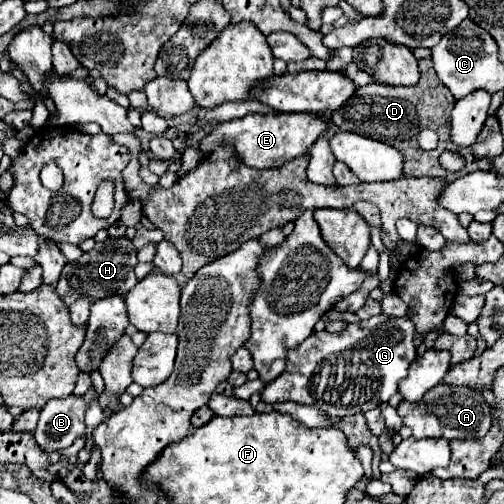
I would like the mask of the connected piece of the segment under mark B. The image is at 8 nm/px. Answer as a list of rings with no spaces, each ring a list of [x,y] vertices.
[[[94,388],[84,396],[68,396],[64,400],[48,400],[40,410],[34,438],[42,452],[56,452],[70,446],[78,436],[84,434],[84,412],[86,404],[94,398]]]

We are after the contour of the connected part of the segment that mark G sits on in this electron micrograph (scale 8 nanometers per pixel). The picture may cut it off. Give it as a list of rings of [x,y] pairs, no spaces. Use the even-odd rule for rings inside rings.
[[[372,316],[356,324],[346,324],[340,334],[314,332],[308,342],[288,352],[284,374],[274,378],[262,390],[262,400],[316,404],[328,416],[354,416],[372,410],[390,400],[398,392],[398,382],[408,374],[408,366],[416,360],[414,324],[410,318]]]

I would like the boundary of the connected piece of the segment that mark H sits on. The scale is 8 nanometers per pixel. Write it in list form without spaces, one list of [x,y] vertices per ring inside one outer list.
[[[108,238],[106,242],[96,242],[94,248],[86,254],[82,254],[78,260],[68,262],[62,270],[60,282],[56,284],[56,292],[60,298],[70,306],[76,298],[86,296],[92,302],[106,298],[106,296],[126,296],[128,290],[138,282],[134,274],[134,266],[138,264],[136,260],[136,248],[130,238]]]

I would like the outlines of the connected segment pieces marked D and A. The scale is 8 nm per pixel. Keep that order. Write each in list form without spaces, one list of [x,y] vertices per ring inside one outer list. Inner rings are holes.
[[[430,58],[420,60],[420,70],[422,70],[420,82],[410,88],[402,88],[402,86],[392,88],[382,84],[366,84],[356,88],[356,94],[352,94],[352,100],[344,104],[340,110],[336,110],[330,118],[340,130],[356,132],[400,150],[404,154],[404,176],[444,176],[446,170],[438,166],[438,156],[444,150],[456,152],[452,150],[454,144],[450,142],[450,112],[454,108],[454,96],[436,78]],[[424,128],[432,128],[438,132],[440,150],[426,152],[418,146],[416,136]]]
[[[438,384],[428,390],[418,402],[402,400],[396,408],[404,426],[412,428],[414,438],[482,438],[492,424],[490,406],[482,400],[480,392],[466,386]]]

